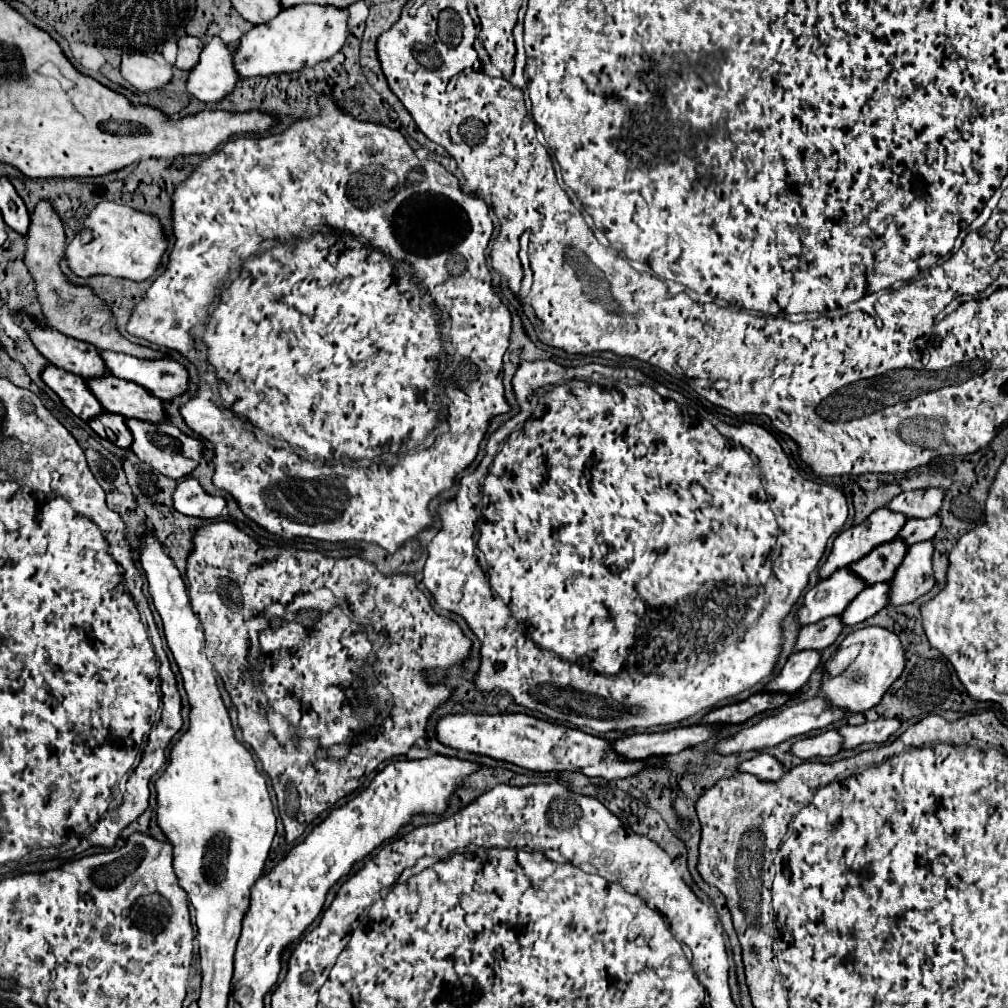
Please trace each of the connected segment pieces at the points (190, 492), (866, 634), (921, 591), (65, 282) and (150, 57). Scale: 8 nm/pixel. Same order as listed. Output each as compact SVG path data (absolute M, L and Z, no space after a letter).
M193 477L183 479L173 495L173 507L185 515L215 519L225 513L227 501L219 495L207 493L201 483Z
M865 627L857 629L851 635L845 637L845 641L839 645L839 649L845 649L849 645L863 643L861 657L839 677L825 677L823 679L823 697L829 699L835 707L849 709L849 713L861 713L877 705L883 697L883 693L891 687L891 683L901 675L905 667L905 657L903 657L903 647L899 637L883 627Z
M921 541L909 547L903 563L891 581L891 603L905 605L927 595L933 585L933 541Z
M41 201L33 215L31 215L31 227L29 227L29 239L27 239L27 251L25 251L25 265L35 281L35 291L39 295L39 303L43 309L43 317L47 319L47 325L81 341L87 341L95 345L97 349L107 349L107 351L119 351L127 353L139 359L165 359L169 357L165 351L155 351L151 347L143 347L137 343L131 343L127 337L123 337L117 329L117 321L93 295L89 295L89 287L75 285L63 271L61 271L61 261L65 259L65 233L63 233L63 223L59 215L53 211L53 207L47 201Z
M125 53L121 75L137 91L153 91L165 87L173 77L173 65L161 53Z

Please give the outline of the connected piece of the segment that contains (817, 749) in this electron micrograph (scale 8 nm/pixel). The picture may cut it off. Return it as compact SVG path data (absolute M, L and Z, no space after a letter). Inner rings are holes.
M833 727L825 733L801 739L791 747L791 751L805 761L815 759L815 757L831 757L831 755L839 753L839 749L841 749L841 733L837 727Z

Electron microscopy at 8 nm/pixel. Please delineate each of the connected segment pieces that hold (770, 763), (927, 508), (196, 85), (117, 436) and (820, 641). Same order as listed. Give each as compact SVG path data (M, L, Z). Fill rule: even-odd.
M759 753L753 759L743 761L741 767L739 767L739 771L747 771L747 773L757 775L759 779L769 779L769 781L781 779L787 773L785 765L777 757L773 757L769 753Z
M915 489L915 491L905 491L897 495L897 499L893 499L887 507L891 511L907 515L909 519L911 517L927 519L941 509L943 497L945 497L943 489L925 489L925 491Z
M213 37L199 63L193 67L187 79L187 91L205 103L223 101L241 81L237 69L233 67L233 47L229 47L221 37Z
M103 413L99 415L97 419L93 419L91 423L91 429L95 433L99 433L101 437L111 437L111 441L121 447L121 449L131 449L131 443L133 443L133 435L125 423L125 419L121 419L121 415L109 415L109 413Z
M837 615L821 619L811 625L805 625L799 633L795 651L801 651L801 649L819 649L821 651L821 649L829 647L841 635L843 627L845 625L841 623L841 617L837 617Z

